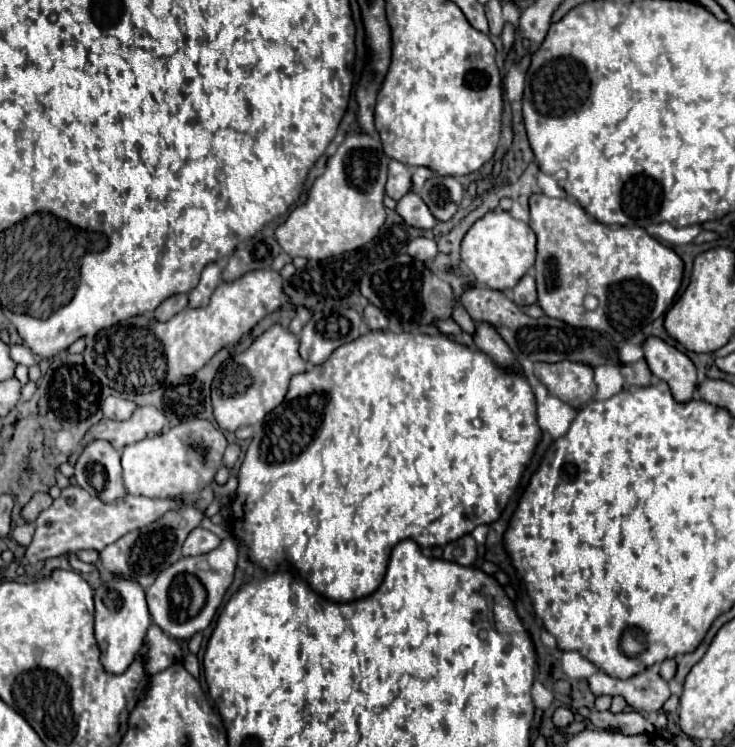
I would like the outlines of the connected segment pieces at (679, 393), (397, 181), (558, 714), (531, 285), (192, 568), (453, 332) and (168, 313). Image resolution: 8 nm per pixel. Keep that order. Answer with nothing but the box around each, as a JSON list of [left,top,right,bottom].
[[643,338,699,404],[385,160,411,200],[553,708,575,728],[513,274,537,306],[145,538,237,640],[435,320,463,336],[155,294,187,320]]

